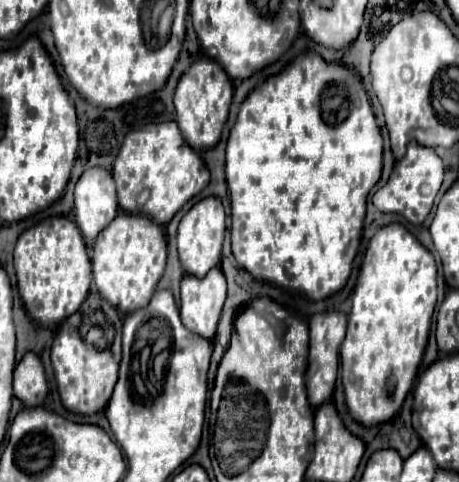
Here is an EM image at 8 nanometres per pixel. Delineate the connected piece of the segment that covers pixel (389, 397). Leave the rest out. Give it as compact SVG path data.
M399 222L375 232L353 290L347 336L341 344L345 402L365 426L397 416L423 358L437 302L437 264L431 252Z

